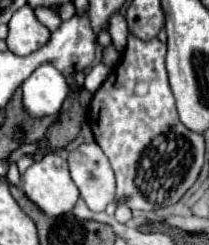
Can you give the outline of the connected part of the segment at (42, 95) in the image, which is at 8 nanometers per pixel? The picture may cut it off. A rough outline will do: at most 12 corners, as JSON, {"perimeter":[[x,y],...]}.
{"perimeter":[[53,65],[21,85],[23,109],[39,119],[59,113],[69,89]]}

